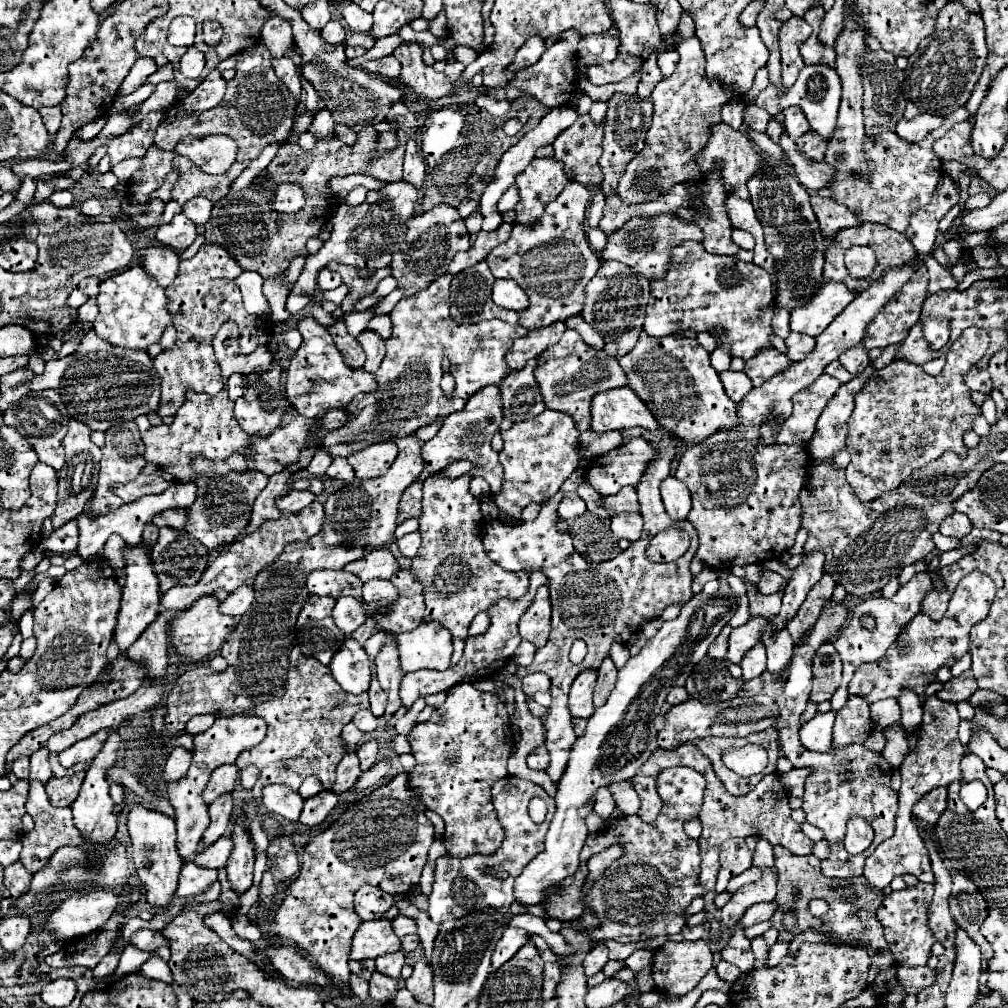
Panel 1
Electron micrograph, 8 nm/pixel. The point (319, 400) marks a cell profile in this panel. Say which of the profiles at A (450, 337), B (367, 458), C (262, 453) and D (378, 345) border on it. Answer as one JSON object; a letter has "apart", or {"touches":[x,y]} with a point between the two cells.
{"A":{"touches":[364,392]},"B":"apart","C":{"touches":[302,414]},"D":{"touches":[367,371]}}

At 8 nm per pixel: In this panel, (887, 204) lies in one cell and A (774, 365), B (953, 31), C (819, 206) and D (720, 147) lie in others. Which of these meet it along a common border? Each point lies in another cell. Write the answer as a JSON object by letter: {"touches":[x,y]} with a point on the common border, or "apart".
{"A":"apart","B":{"touches":[954,111]},"C":{"touches":[847,207]},"D":"apart"}

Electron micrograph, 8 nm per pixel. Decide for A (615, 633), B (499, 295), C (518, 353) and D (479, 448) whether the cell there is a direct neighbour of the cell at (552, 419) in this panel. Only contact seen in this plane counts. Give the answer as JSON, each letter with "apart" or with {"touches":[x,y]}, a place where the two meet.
{"A":{"touches":[512,524]},"B":"apart","C":"apart","D":{"touches":[502,476]}}

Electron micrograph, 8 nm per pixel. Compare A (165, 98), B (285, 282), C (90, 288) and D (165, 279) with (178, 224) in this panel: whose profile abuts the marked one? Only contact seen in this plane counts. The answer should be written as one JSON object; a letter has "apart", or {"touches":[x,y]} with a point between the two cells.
{"A":"apart","B":"apart","C":"apart","D":{"touches":[169,247]}}

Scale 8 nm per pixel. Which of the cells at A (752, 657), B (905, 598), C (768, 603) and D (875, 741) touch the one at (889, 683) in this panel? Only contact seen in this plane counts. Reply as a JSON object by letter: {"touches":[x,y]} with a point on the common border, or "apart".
{"A":"apart","B":{"touches":[884,655]},"C":"apart","D":"apart"}

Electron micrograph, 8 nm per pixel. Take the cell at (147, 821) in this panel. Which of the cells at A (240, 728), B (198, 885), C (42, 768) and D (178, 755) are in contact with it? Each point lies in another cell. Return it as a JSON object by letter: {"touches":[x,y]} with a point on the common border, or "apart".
{"A":{"touches":[176,840]},"B":{"touches":[178,880]},"C":"apart","D":"apart"}

